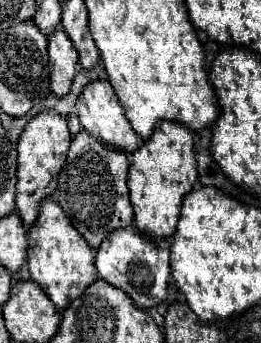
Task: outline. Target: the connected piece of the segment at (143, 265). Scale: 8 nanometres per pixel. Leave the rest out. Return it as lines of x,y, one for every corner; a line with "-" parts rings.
118,228
96,248
96,270
112,286
124,290
142,310
166,300
170,280
170,252
160,250
154,238
132,228

